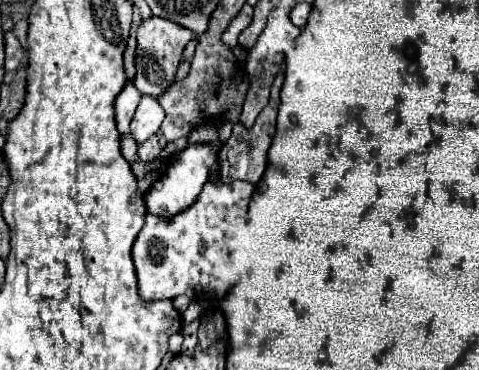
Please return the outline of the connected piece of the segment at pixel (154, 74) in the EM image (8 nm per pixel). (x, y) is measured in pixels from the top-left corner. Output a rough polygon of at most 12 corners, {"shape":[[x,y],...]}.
{"shape":[[151,16],[137,28],[135,88],[159,98],[193,32]]}

